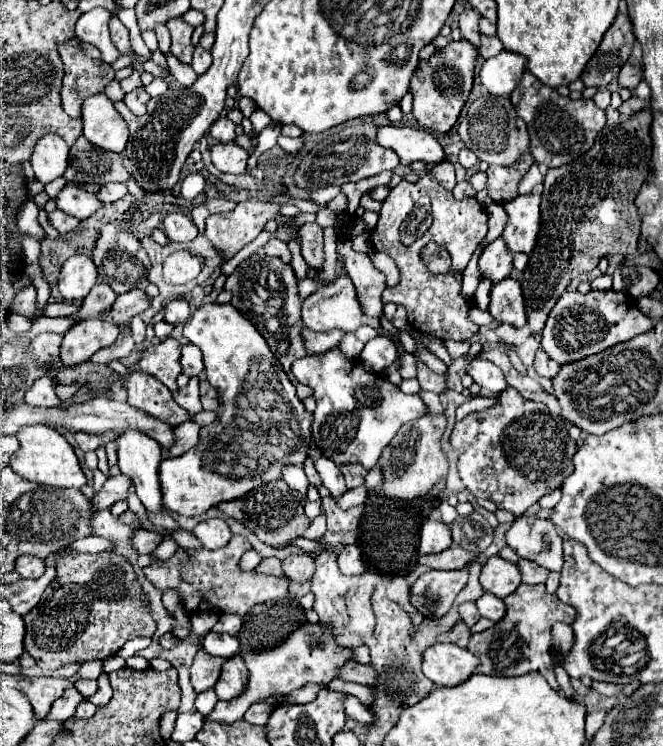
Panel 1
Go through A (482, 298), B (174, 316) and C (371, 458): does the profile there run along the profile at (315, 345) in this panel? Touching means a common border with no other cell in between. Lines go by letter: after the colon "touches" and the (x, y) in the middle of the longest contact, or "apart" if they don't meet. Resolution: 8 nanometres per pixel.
A: apart
B: apart
C: touches (324, 352)

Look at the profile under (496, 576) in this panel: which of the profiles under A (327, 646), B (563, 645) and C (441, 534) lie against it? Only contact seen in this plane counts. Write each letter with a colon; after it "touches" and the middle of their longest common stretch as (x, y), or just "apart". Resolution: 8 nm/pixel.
A: apart
B: apart
C: apart

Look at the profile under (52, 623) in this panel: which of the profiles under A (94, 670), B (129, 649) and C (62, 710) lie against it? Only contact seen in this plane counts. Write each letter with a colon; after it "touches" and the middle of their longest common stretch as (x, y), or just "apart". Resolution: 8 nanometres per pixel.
A: touches (92, 659)
B: touches (132, 638)
C: apart

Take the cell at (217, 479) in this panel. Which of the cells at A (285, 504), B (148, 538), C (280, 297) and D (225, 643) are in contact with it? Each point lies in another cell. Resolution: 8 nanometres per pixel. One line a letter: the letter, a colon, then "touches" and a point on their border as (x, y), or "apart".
A: touches (248, 492)
B: apart
C: touches (268, 348)
D: apart

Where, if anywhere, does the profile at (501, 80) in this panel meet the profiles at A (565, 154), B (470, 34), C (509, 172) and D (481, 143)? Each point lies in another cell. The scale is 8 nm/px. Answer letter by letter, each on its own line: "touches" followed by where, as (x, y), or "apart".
A: touches (517, 84)
B: apart
C: apart
D: touches (498, 95)

